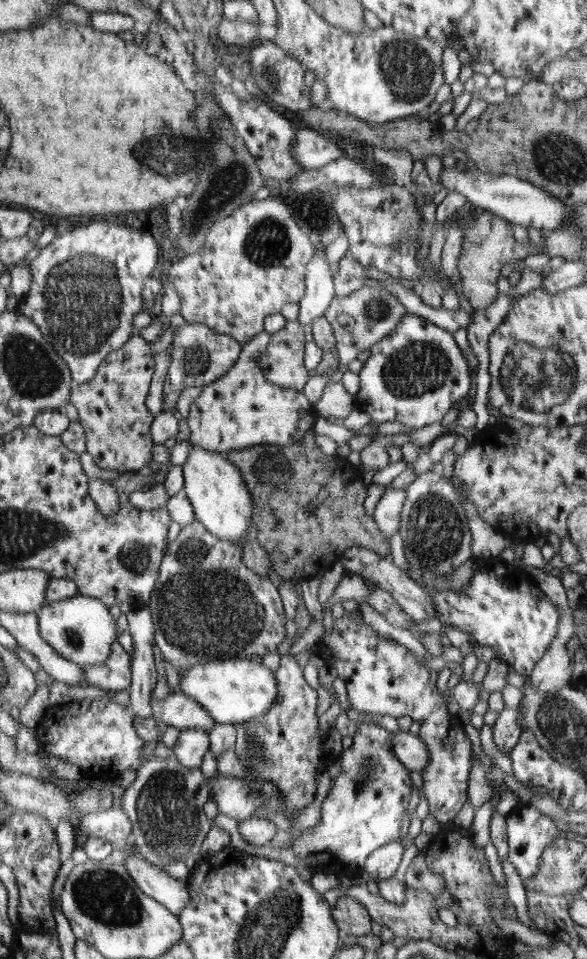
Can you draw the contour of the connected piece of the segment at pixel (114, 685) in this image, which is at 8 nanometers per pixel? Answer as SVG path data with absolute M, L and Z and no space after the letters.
M117 640L113 642L110 656L100 664L83 667L83 681L102 690L127 690L131 685L131 660L128 652Z

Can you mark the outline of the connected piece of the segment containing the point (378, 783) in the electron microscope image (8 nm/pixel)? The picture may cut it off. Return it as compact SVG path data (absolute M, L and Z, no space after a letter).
M346 711L339 714L335 725L342 737L352 737L354 742L350 748L341 750L338 757L334 758L331 766L340 767L340 773L332 778L331 788L320 804L320 823L309 827L303 834L291 840L291 848L300 860L302 866L316 873L332 873L343 875L356 873L362 870L367 856L377 848L392 841L400 840L402 818L404 810L410 802L413 782L410 771L402 764L392 749L392 733L382 726L374 723L355 723L349 720Z

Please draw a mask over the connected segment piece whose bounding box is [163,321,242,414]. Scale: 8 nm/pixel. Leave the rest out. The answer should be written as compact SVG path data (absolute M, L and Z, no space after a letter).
M187 322L174 333L174 340L168 348L171 350L171 363L167 370L163 386L163 410L173 414L172 407L177 408L177 396L186 387L205 387L218 380L236 364L241 343L230 335L217 333L202 323Z

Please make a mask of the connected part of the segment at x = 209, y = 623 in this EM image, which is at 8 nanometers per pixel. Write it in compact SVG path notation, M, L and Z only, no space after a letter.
M192 522L192 525L182 527L182 530L176 540L167 546L165 555L161 560L159 577L156 581L154 591L150 596L150 601L146 604L146 608L150 610L150 614L154 623L154 638L156 644L160 647L163 658L172 664L172 668L183 674L187 668L192 668L197 664L205 661L226 661L230 659L250 659L252 654L264 656L268 653L278 652L278 646L286 641L286 616L283 608L283 603L276 587L267 577L258 576L254 571L250 570L242 560L243 550L239 544L230 543L230 541L218 539L212 535L199 522Z

